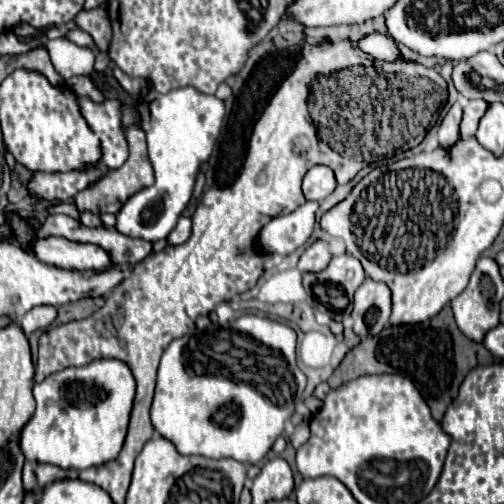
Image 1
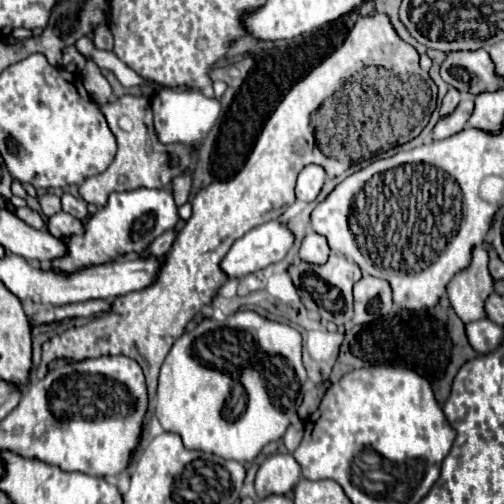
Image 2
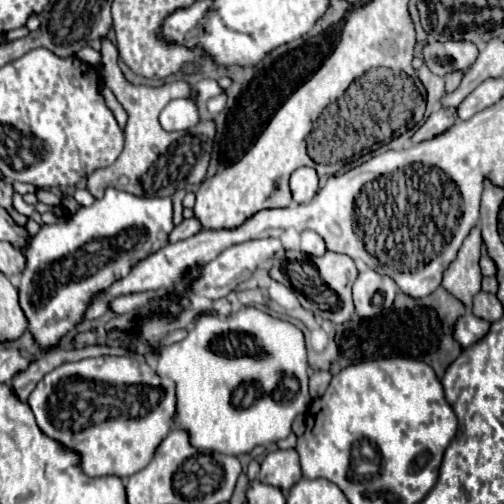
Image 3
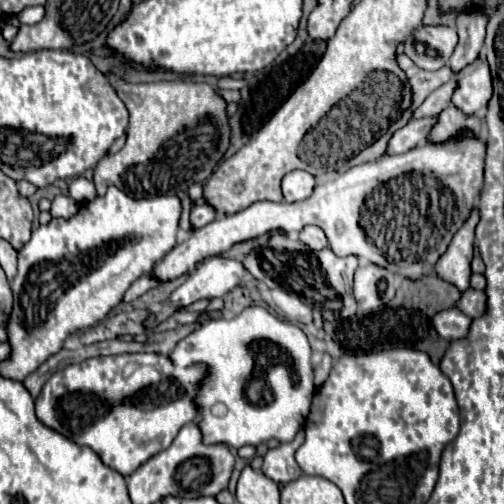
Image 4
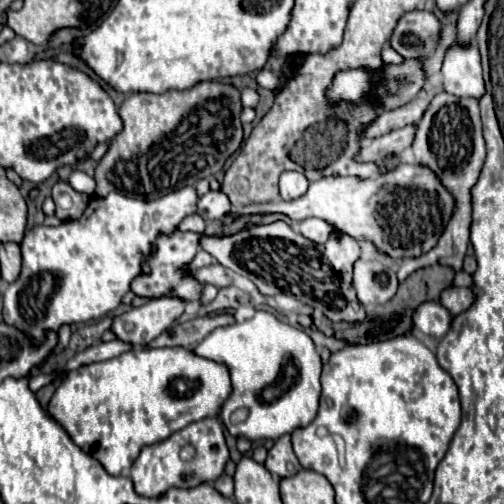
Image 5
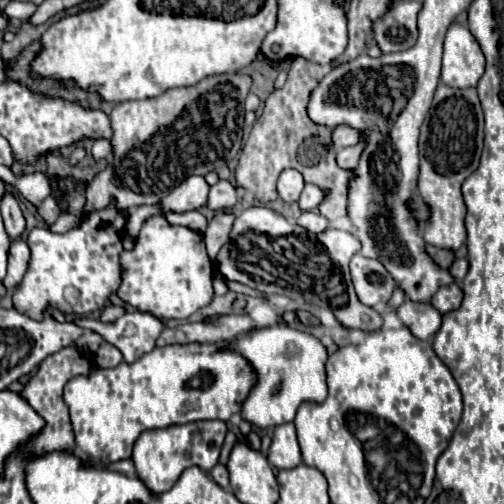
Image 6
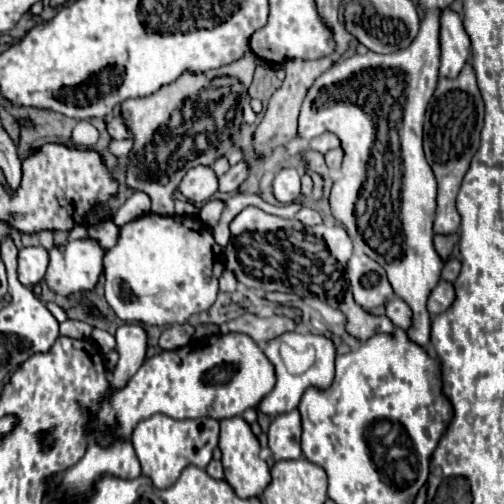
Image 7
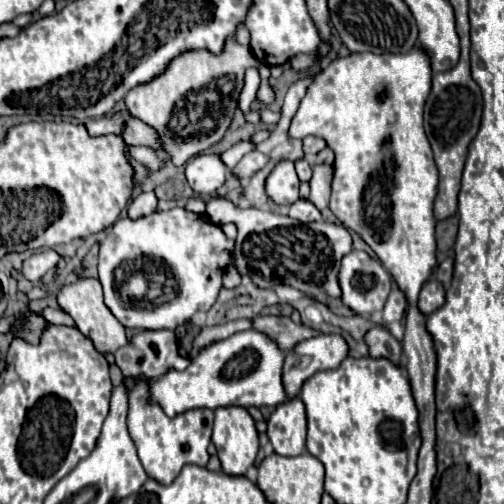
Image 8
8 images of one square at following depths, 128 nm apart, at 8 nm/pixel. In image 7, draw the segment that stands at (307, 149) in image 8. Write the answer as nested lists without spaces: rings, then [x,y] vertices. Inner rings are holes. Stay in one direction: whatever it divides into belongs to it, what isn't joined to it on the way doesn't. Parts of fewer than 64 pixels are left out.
[[[320,134],[320,136],[316,136],[316,138],[312,138],[310,142],[308,142],[308,146],[312,148],[312,150],[316,150],[316,152],[322,152],[322,154],[326,154],[328,150],[332,150],[332,148],[338,148],[340,146],[340,142],[336,140],[336,136],[332,136],[332,134]]]

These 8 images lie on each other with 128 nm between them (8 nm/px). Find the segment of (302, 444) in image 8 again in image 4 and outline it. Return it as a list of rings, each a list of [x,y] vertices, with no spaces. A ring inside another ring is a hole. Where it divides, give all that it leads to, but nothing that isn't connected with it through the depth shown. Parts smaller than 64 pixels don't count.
[[[298,432],[298,436],[292,442],[282,442],[278,448],[272,448],[264,456],[262,472],[272,478],[276,484],[286,484],[302,476],[300,466],[294,460],[296,448],[302,444],[304,432]]]

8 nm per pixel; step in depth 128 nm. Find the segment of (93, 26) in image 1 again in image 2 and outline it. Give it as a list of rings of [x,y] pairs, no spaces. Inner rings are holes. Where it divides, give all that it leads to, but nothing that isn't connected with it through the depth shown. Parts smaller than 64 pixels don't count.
[[[108,26],[94,28],[94,44],[100,50],[112,50],[114,48],[114,40],[112,40],[112,34],[110,34]]]

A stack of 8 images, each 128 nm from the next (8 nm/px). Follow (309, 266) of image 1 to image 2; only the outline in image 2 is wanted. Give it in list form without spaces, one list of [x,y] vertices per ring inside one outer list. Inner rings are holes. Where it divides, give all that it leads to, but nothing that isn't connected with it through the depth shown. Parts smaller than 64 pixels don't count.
[[[308,232],[302,240],[302,246],[300,246],[300,258],[310,262],[310,264],[324,264],[328,260],[328,254],[330,254],[330,248],[324,240],[324,236],[316,234],[316,232]]]

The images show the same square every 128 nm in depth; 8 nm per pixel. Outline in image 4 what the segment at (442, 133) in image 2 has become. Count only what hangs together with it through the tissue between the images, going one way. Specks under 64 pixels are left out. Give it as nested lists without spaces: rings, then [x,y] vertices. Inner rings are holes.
[[[434,118],[428,120],[410,120],[404,128],[396,130],[390,140],[388,140],[388,148],[386,148],[386,156],[390,154],[402,154],[408,152],[416,146],[422,146],[428,138],[428,132],[434,124]]]

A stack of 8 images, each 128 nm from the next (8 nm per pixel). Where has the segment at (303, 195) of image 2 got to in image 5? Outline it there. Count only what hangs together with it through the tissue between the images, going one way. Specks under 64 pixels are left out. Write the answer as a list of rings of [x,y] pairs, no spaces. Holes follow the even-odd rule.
[[[282,172],[280,176],[280,196],[282,200],[300,198],[308,190],[308,180],[300,172]]]

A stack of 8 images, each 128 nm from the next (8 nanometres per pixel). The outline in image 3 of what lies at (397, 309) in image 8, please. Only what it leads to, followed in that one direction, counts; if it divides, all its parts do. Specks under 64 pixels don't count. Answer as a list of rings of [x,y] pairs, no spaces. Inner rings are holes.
[[[466,312],[464,316],[458,318],[458,322],[454,326],[454,340],[460,342],[462,348],[468,348],[476,340],[480,340],[480,336],[484,336],[484,332],[488,332],[488,322]]]

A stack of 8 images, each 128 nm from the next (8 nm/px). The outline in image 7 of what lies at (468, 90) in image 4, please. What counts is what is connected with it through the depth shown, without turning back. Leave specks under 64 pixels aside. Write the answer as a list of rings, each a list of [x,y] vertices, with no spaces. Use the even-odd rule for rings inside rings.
[[[450,8],[440,16],[440,76],[456,78],[470,56],[470,38],[464,30],[462,16]]]

